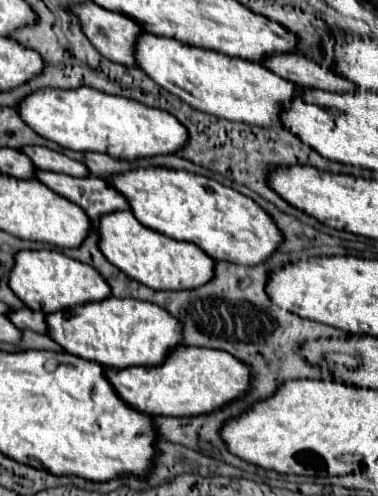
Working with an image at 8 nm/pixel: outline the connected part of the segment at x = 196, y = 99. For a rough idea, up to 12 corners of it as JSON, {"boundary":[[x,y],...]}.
{"boundary":[[141,33],[135,63],[193,109],[279,127],[299,87],[255,61]]}

